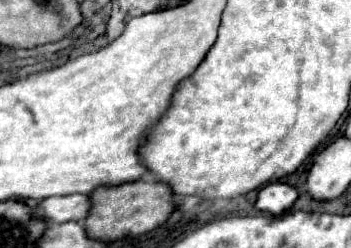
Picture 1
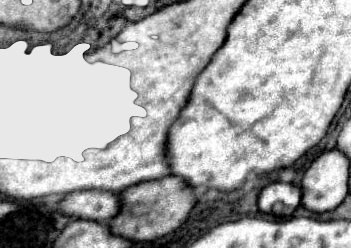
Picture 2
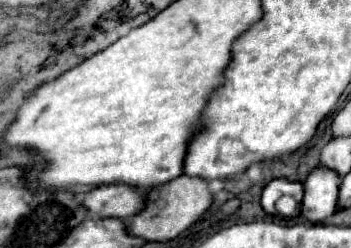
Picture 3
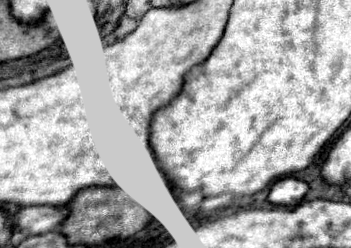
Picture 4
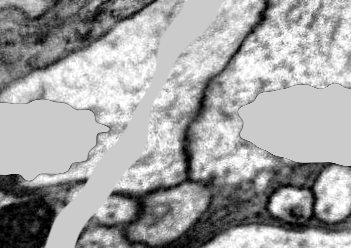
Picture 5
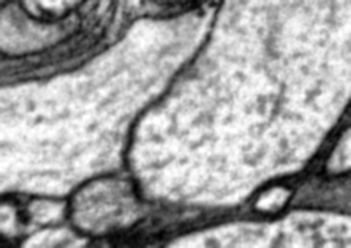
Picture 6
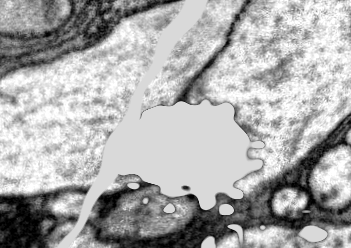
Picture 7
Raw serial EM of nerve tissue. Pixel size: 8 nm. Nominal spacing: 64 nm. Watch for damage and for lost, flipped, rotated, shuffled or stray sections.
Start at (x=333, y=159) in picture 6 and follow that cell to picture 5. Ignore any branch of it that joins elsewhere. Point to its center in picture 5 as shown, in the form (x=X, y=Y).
(x=336, y=193)

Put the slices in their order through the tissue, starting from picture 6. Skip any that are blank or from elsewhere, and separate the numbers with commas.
6, 4, 1, 7, 2, 5, 3

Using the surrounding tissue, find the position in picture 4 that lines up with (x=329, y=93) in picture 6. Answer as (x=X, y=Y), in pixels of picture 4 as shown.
(x=343, y=86)

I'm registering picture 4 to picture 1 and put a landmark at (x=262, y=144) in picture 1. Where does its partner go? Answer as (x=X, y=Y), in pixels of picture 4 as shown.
(x=272, y=139)

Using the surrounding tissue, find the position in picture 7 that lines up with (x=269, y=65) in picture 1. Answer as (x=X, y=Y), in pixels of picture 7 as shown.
(x=282, y=70)

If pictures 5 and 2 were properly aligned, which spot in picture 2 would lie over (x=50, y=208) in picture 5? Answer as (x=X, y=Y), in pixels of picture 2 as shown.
(x=61, y=214)

